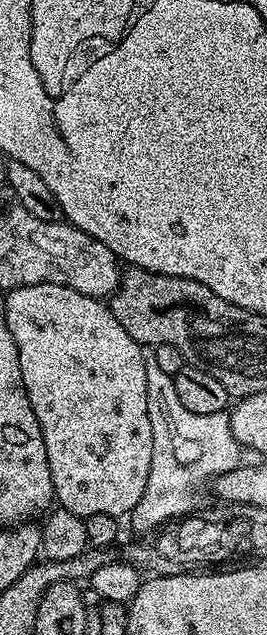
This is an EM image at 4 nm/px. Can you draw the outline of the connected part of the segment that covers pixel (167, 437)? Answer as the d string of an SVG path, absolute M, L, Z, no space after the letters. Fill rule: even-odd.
M146 356L147 367L147 415L151 415L151 471L147 475L147 487L143 491L143 499L135 503L135 507L127 514L127 522L134 529L134 534L144 535L164 525L167 521L183 517L198 508L197 489L200 485L208 486L219 475L242 464L243 447L235 439L231 431L228 412L211 415L195 415L195 411L187 411L183 403L179 403L179 395L175 392L175 383L171 375L166 375L155 363L153 356Z

